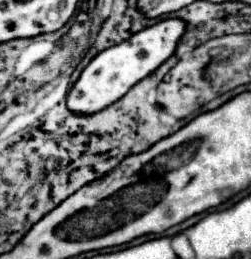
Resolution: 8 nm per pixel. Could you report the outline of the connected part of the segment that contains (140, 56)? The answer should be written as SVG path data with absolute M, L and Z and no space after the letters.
M169 18L161 20L155 26L149 26L141 30L139 34L133 34L129 40L115 44L103 52L99 52L87 68L81 72L79 80L73 84L73 88L67 94L67 108L77 116L89 116L97 114L109 104L117 102L121 96L125 96L139 80L149 76L153 70L157 70L173 52L183 36L183 22Z

